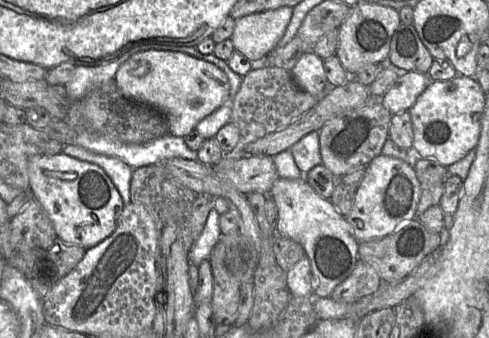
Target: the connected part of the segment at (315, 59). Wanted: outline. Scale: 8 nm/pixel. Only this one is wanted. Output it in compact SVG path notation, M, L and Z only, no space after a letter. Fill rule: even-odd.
M312 51L305 52L291 73L299 87L314 96L325 94L327 83L323 59Z

